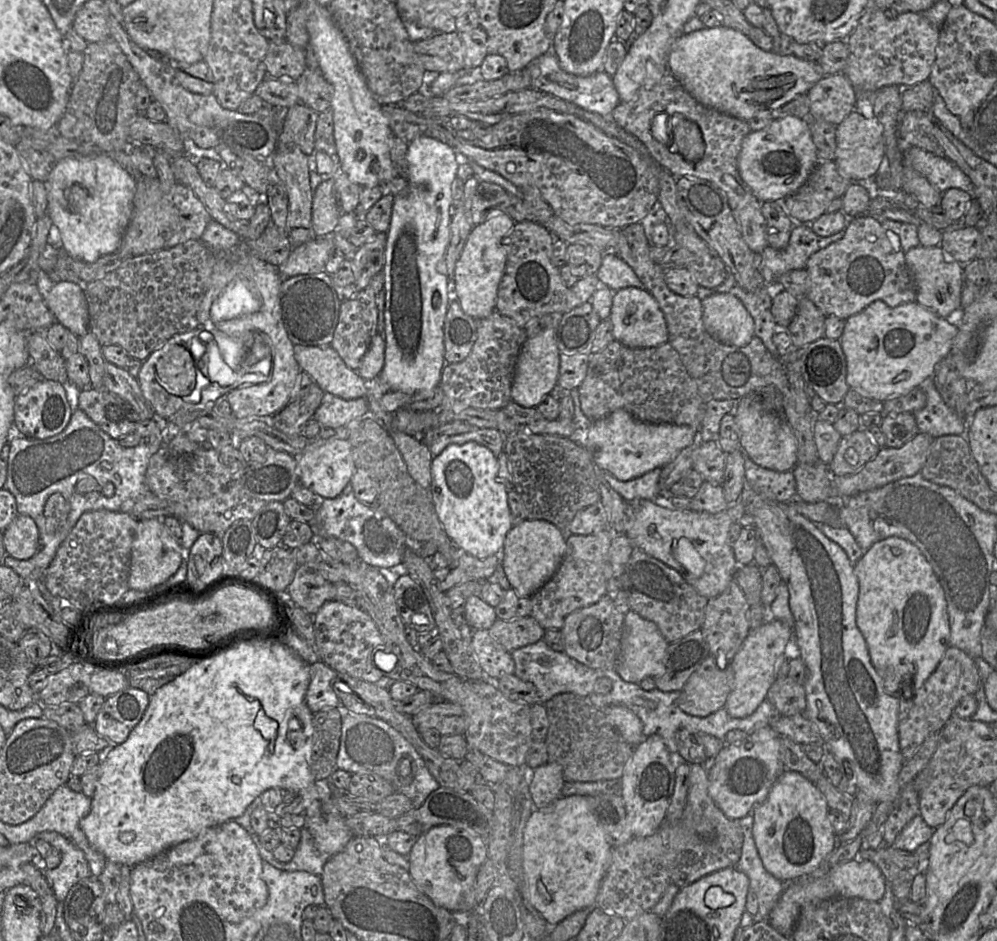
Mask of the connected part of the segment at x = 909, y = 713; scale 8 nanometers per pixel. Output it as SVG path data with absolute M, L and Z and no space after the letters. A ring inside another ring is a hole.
M948 646L938 666L920 689L907 698L899 691L898 736L905 761L913 756L929 735L944 727L959 701L966 695L976 693L981 683L975 660L962 650Z

